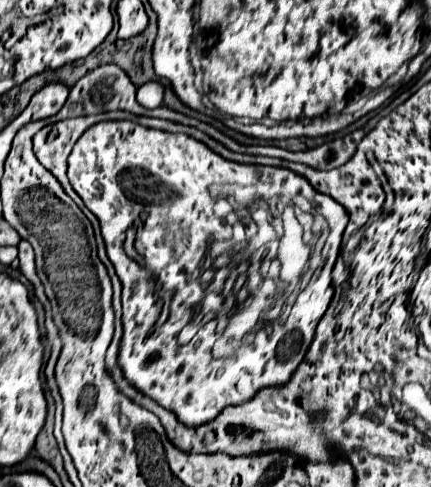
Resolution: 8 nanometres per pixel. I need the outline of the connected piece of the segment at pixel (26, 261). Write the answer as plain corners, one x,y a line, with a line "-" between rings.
20,241
20,243
18,243
18,249
20,249
20,253
18,253
20,271
22,271
22,273
26,275
26,279
32,283
34,295
38,297
38,301
44,305
44,309
48,309
48,299
46,299
46,295
44,295
44,287
42,287
38,275
36,275
36,267
34,267
34,251
32,251
30,243
26,243
26,241

